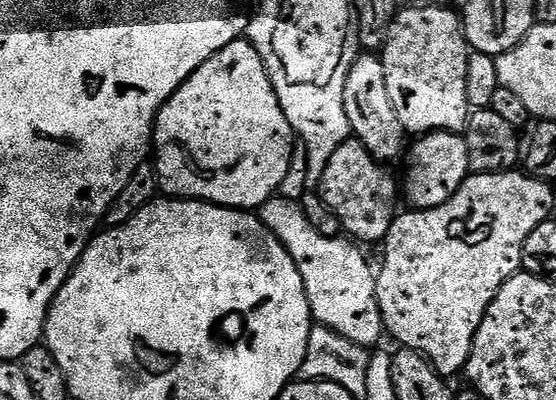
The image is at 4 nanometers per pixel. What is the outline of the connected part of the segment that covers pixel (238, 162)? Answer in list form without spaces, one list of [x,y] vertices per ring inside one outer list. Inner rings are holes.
[[[241,38],[230,42],[218,54],[214,54],[182,86],[174,95],[169,98],[162,106],[162,110],[156,116],[156,127],[152,130],[152,148],[154,149],[154,163],[156,165],[156,175],[160,178],[161,189],[169,197],[183,198],[186,200],[202,200],[210,204],[219,204],[222,208],[235,208],[237,210],[259,210],[266,201],[272,199],[281,191],[284,179],[288,176],[288,171],[292,168],[292,140],[294,133],[282,106],[278,102],[278,94],[268,77],[266,66],[258,54],[258,50],[252,45],[252,41],[247,38]]]

